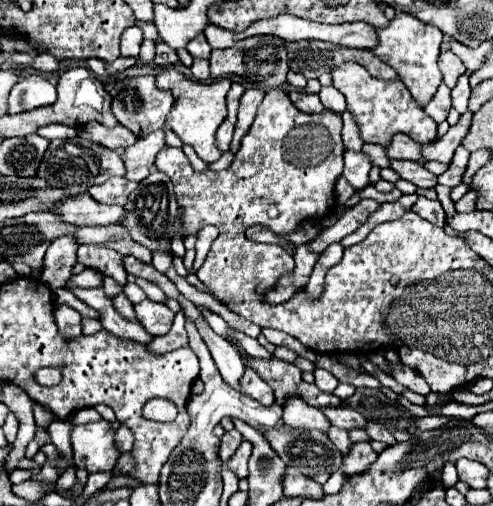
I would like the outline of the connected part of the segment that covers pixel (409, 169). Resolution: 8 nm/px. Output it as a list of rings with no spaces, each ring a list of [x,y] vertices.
[[[390,160],[390,168],[402,180],[408,180],[418,188],[434,188],[438,184],[434,174],[430,174],[422,164],[416,164],[416,162],[410,162],[410,160]]]

